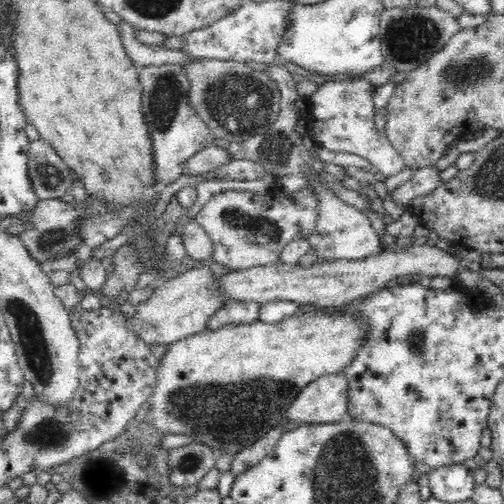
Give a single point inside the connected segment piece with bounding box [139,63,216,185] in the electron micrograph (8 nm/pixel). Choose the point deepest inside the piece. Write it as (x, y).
(178, 131)

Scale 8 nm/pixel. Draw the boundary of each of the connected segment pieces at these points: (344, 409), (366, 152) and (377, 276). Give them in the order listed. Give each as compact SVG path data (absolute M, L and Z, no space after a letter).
M344 371L320 376L302 388L288 409L289 422L334 423L347 420L350 404L350 379Z
M348 80L348 81L328 81L320 86L319 90L311 95L308 99L310 110L305 115L307 120L312 124L312 131L308 132L310 138L316 146L332 150L334 152L352 152L366 158L371 162L374 170L378 171L385 177L400 174L402 170L408 169L406 159L393 147L385 131L378 130L374 122L375 105L372 102L376 87L368 80Z
M439 244L435 246L412 245L400 250L379 251L363 259L332 259L314 262L312 265L299 266L288 264L282 260L266 264L264 267L249 268L245 271L231 270L228 274L218 276L218 289L226 297L260 302L262 304L275 300L298 303L300 306L310 305L315 308L338 308L353 304L356 300L366 300L374 294L390 287L394 280L404 276L432 276L457 278L466 264L451 254L450 248Z

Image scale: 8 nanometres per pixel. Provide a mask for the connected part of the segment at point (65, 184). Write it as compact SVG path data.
M41 138L30 141L27 159L30 183L38 201L61 199L70 192L76 177L50 143Z

